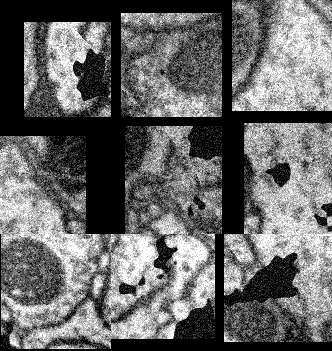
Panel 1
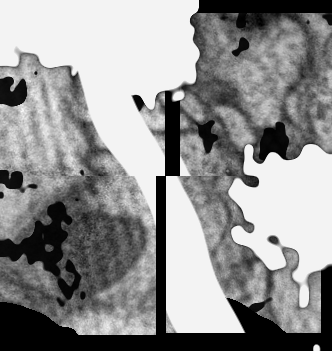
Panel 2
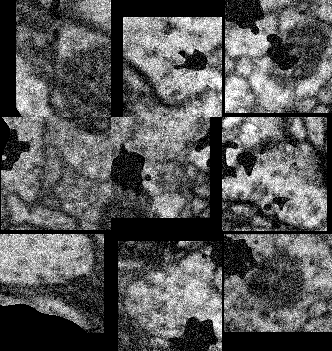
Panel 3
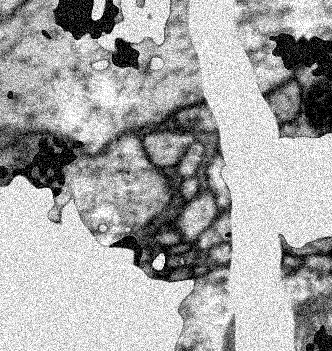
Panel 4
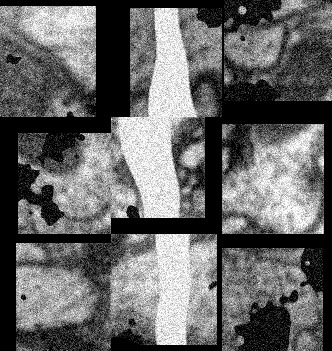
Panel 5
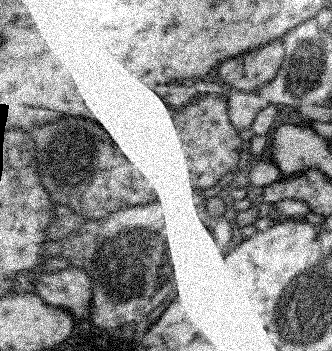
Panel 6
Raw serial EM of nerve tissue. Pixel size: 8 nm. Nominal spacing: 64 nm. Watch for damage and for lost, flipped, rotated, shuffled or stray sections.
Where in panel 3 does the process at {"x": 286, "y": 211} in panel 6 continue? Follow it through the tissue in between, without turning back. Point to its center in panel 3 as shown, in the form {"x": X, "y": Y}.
{"x": 239, "y": 209}

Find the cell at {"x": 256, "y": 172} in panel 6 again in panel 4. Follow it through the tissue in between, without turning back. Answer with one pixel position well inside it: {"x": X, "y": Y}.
{"x": 200, "y": 216}

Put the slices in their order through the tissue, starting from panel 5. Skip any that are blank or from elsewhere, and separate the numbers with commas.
5, 2, 3, 1, 4, 6

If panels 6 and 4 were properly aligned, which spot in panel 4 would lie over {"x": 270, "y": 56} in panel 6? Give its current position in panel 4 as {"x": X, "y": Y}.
{"x": 286, "y": 93}

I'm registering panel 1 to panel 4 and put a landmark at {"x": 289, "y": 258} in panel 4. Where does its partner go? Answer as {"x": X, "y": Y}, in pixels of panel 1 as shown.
{"x": 108, "y": 263}

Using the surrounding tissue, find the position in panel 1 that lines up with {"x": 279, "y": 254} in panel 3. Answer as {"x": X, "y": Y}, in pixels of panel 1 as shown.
{"x": 54, "y": 272}

